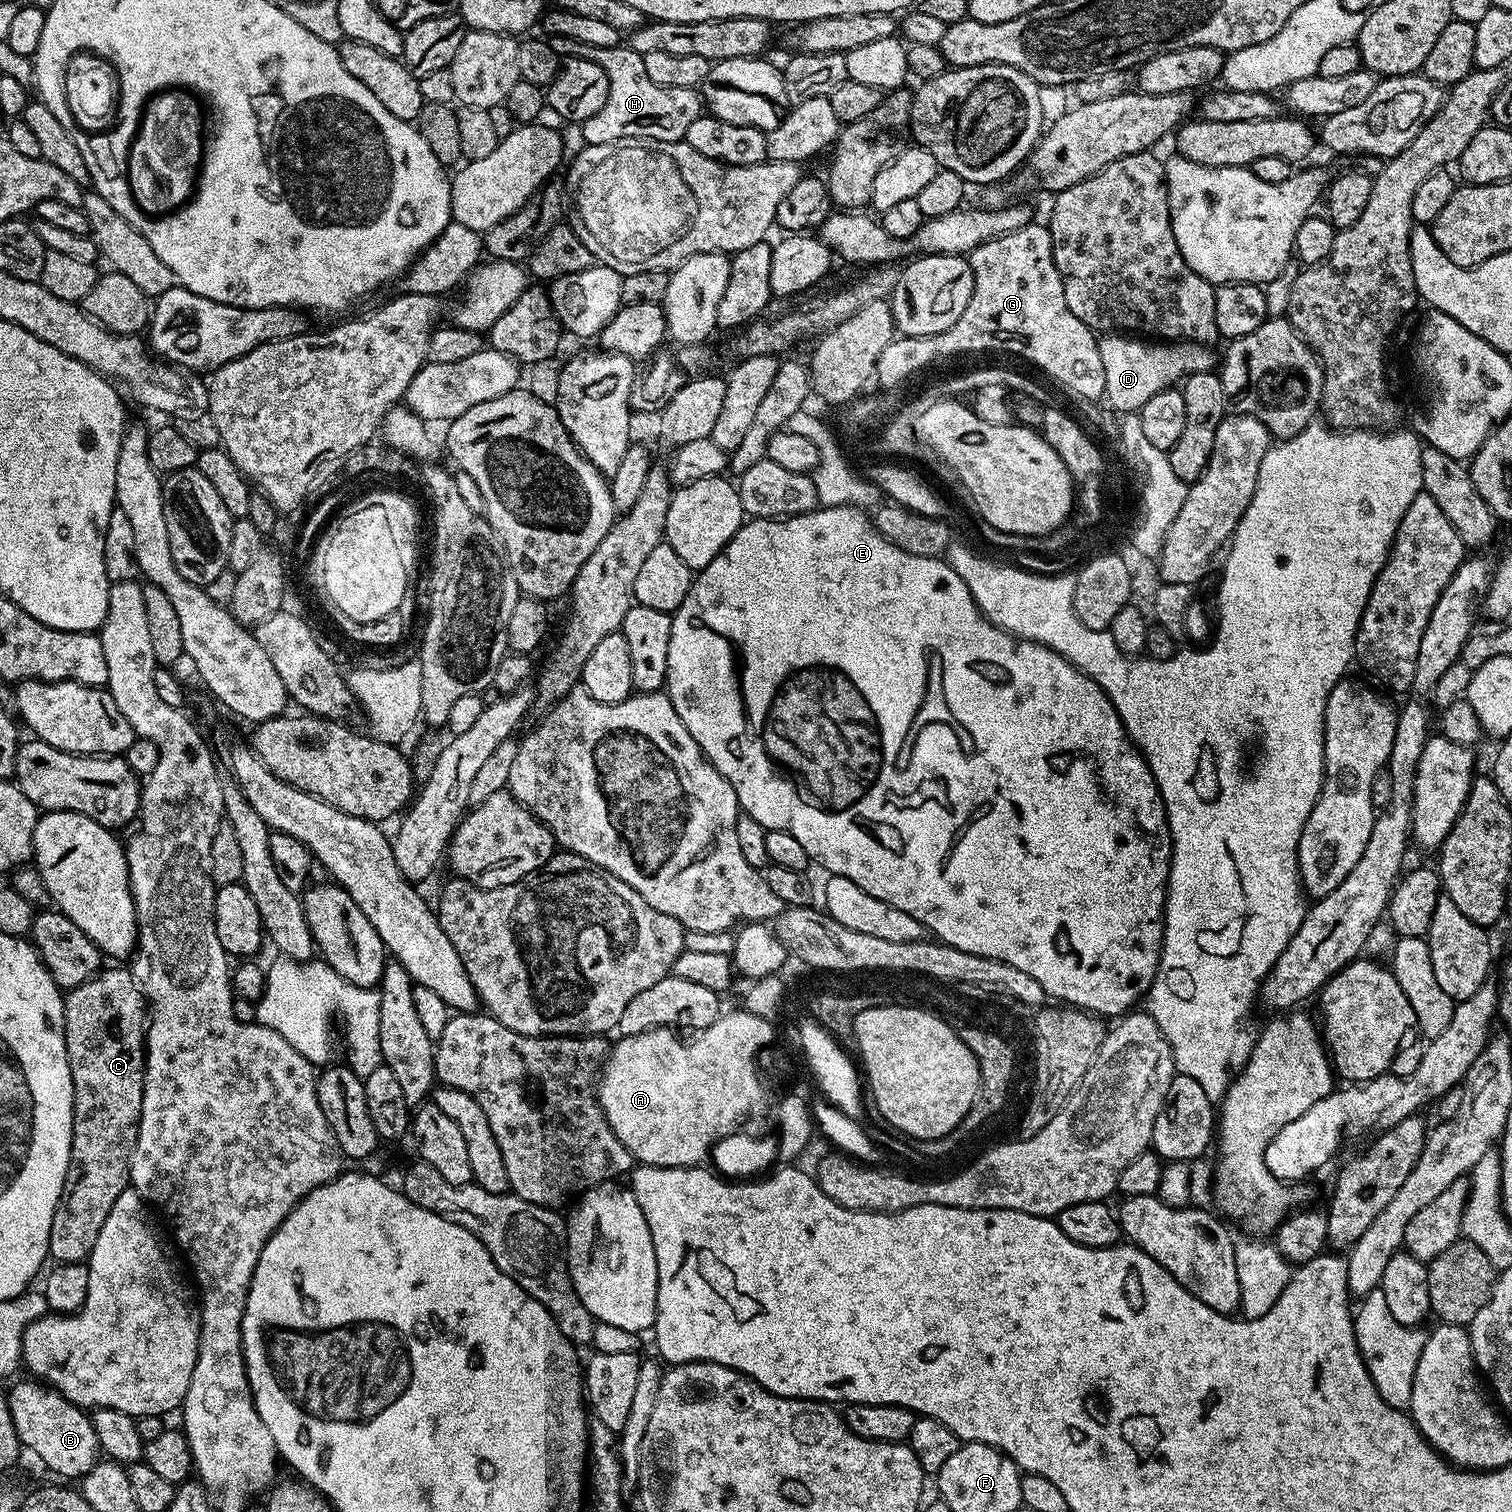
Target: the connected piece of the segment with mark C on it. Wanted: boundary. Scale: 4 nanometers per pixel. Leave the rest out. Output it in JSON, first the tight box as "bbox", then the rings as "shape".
{"bbox":[48,967,150,1264],"shape":[[[127,967],[107,968],[82,982],[82,986],[63,993],[64,1041],[72,1079],[72,1149],[66,1182],[50,1226],[48,1254],[56,1264],[79,1264],[92,1255],[94,1242],[98,1242],[98,1234],[102,1234],[114,1202],[118,1202],[118,1194],[130,1187],[128,1167],[140,1129],[150,1008]]]}

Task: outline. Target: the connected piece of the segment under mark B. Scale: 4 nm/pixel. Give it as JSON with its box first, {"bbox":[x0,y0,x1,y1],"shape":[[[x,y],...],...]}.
{"bbox":[8,1378,102,1480],"shape":[[[34,1378],[27,1379],[17,1379],[14,1382],[17,1383],[12,1388],[9,1387],[8,1390],[8,1409],[11,1411],[15,1432],[19,1436],[21,1445],[34,1450],[38,1456],[38,1462],[41,1465],[44,1464],[54,1473],[64,1478],[74,1478],[74,1480],[83,1478],[86,1473],[93,1469],[94,1465],[99,1463],[102,1454],[91,1417],[85,1409],[70,1403],[65,1396],[55,1389],[49,1388]]]}

